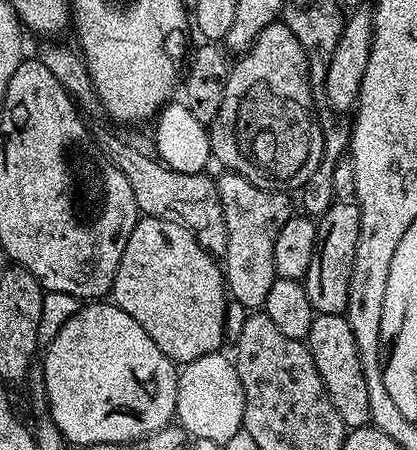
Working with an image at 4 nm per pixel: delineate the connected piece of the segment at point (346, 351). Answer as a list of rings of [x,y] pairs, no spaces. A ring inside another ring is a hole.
[[[316,315],[313,326],[309,326],[305,343],[313,354],[313,366],[317,366],[317,374],[321,374],[321,382],[329,394],[329,402],[333,402],[341,422],[345,422],[348,430],[368,427],[372,423],[369,386],[365,382],[365,370],[359,357],[357,338],[346,315]]]

